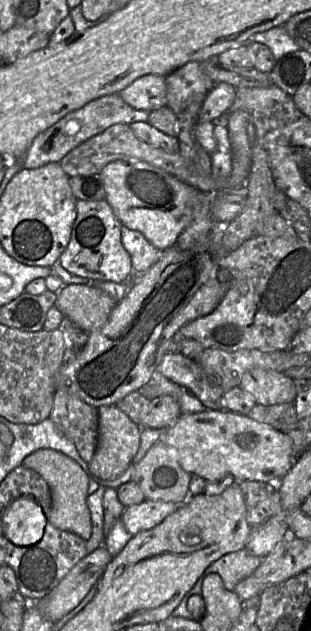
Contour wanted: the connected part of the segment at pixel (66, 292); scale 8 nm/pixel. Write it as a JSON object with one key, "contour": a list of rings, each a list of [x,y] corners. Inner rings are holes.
{"contour":[[[82,284],[64,285],[56,295],[55,307],[86,332],[104,326],[117,304],[101,289]]]}

